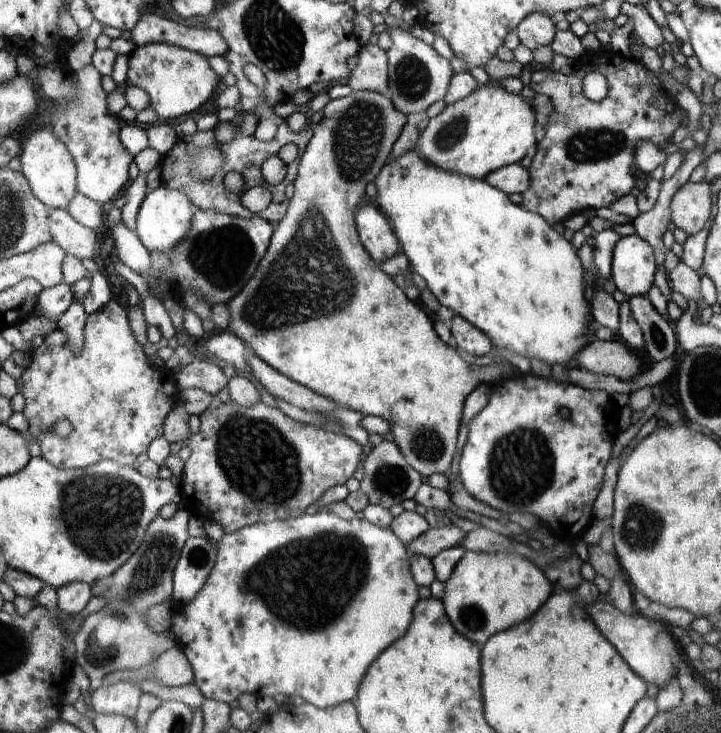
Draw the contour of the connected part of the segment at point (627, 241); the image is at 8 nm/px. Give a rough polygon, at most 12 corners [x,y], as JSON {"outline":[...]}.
{"outline":[[636,233],[620,237],[611,278],[626,296],[647,294],[657,262]]}

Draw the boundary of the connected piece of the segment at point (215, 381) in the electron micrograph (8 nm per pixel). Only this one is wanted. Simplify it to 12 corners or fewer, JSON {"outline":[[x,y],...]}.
{"outline":[[205,358],[174,371],[179,390],[202,389],[211,397],[228,376]]}

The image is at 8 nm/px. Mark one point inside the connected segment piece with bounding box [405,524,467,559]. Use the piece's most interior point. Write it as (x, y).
(434, 540)

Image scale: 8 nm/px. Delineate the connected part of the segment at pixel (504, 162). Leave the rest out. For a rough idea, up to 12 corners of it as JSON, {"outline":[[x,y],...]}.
{"outline":[[491,80],[431,118],[417,153],[485,179],[539,142]]}

